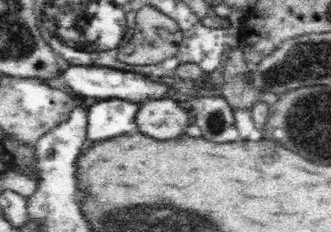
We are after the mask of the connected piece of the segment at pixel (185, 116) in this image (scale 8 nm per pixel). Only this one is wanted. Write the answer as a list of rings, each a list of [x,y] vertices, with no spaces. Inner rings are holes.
[[[174,96],[142,102],[136,112],[137,132],[160,141],[182,135],[192,113],[181,108]]]

